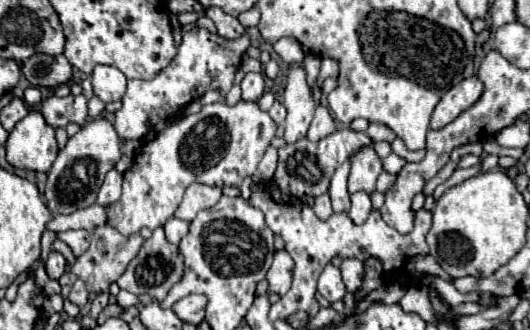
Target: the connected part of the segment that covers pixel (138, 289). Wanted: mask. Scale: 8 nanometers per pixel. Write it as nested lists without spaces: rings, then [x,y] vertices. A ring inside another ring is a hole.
[[[155,228],[153,236],[149,240],[145,240],[143,248],[131,260],[131,264],[127,266],[123,276],[117,280],[117,284],[119,284],[119,288],[129,290],[129,292],[133,292],[137,296],[149,294],[153,300],[161,302],[167,296],[167,292],[171,290],[171,286],[181,280],[181,276],[183,276],[183,258],[179,254],[177,246],[167,242],[167,238],[163,234],[163,228]]]

